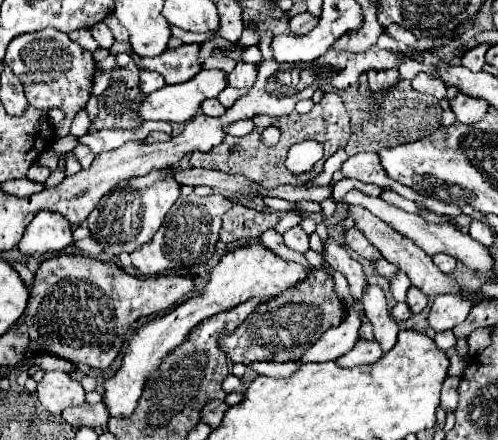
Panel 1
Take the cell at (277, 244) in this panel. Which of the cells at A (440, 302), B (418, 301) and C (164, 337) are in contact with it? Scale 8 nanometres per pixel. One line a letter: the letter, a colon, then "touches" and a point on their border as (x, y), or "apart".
A: apart
B: apart
C: touches (281, 255)

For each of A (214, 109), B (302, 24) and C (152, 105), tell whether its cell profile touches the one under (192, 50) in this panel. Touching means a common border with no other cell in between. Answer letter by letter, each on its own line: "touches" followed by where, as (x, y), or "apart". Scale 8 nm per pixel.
A: apart
B: apart
C: touches (186, 80)

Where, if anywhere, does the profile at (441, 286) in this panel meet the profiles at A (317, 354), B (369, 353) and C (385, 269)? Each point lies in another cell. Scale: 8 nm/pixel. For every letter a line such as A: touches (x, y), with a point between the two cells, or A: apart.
A: apart
B: apart
C: touches (390, 262)

